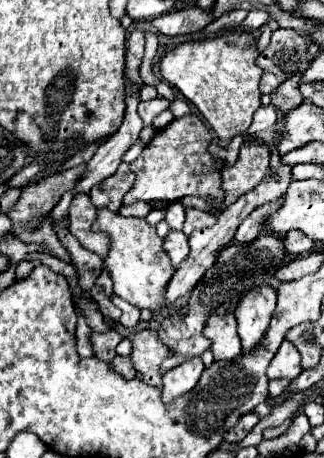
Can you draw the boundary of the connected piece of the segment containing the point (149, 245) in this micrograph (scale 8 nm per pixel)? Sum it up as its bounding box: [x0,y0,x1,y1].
[91,208,171,314]

